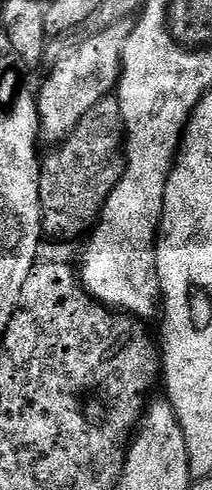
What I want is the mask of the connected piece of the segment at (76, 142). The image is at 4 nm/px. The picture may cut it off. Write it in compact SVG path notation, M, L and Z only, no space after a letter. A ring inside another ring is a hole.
M117 95L105 96L88 114L80 118L80 122L70 131L70 135L57 145L58 148L50 157L41 161L39 180L40 206L42 207L42 231L51 241L74 242L77 236L85 237L92 225L102 213L102 207L112 194L112 190L120 182L122 170L126 167L124 141L126 127L122 124L120 102Z

